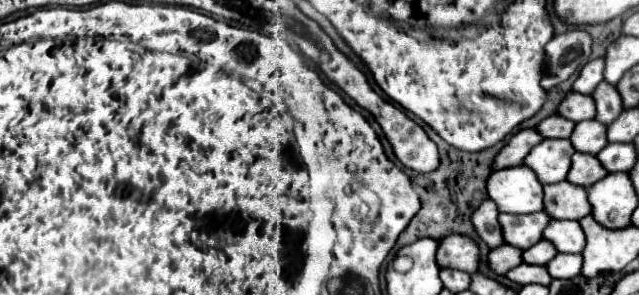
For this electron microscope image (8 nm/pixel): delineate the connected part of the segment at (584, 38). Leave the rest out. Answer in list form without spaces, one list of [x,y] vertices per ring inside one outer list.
[[[574,29],[564,35],[556,35],[544,47],[544,75],[540,85],[550,91],[558,83],[566,81],[578,67],[582,67],[592,49],[592,39],[588,33]]]

